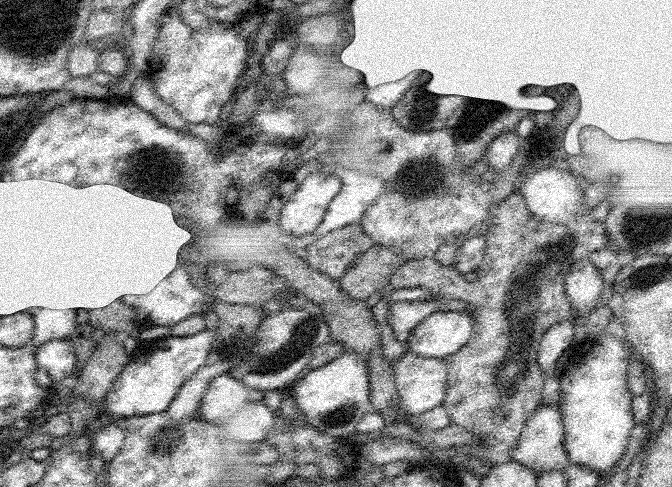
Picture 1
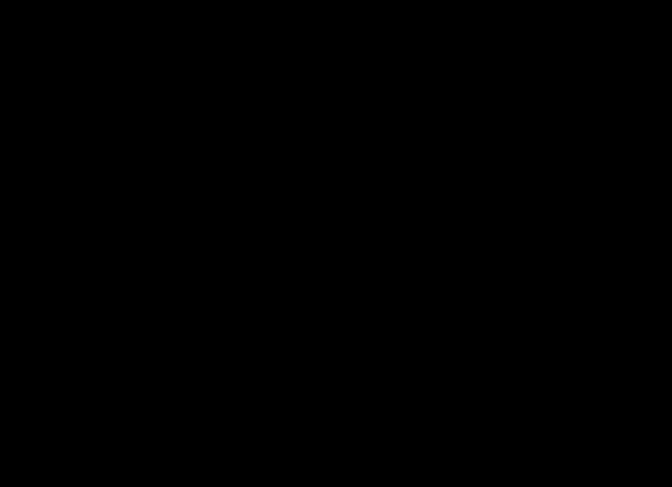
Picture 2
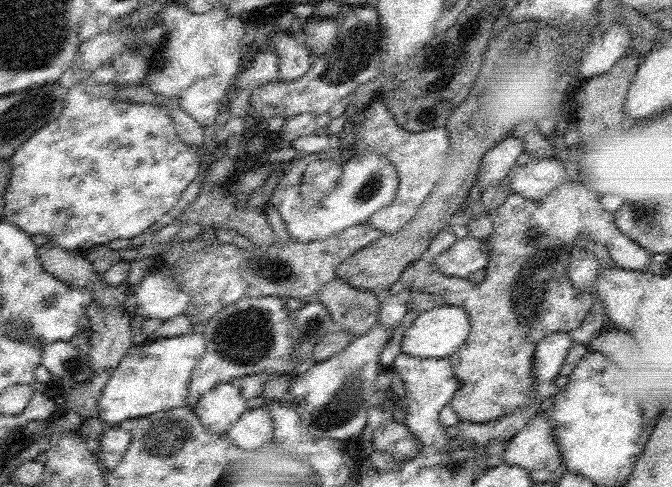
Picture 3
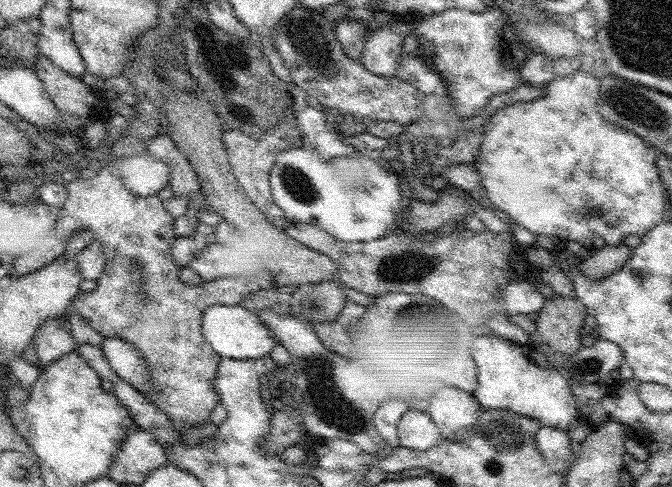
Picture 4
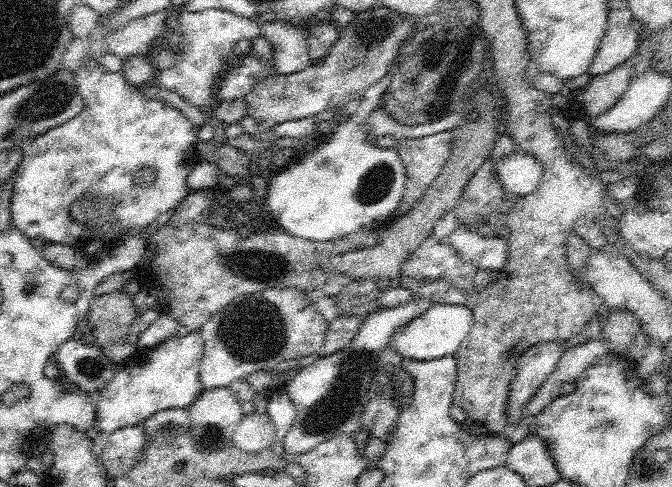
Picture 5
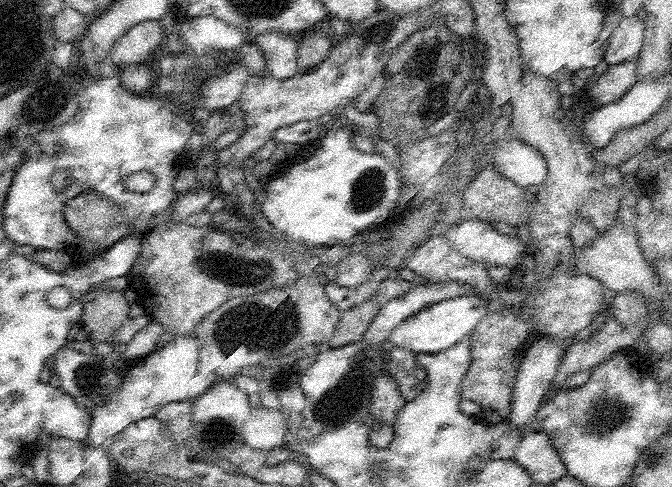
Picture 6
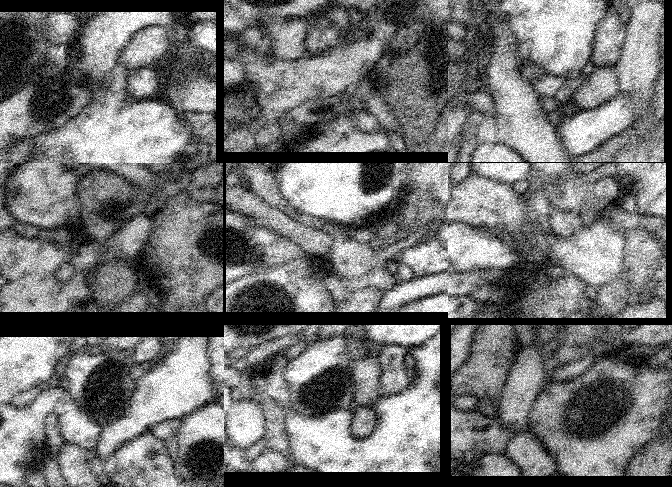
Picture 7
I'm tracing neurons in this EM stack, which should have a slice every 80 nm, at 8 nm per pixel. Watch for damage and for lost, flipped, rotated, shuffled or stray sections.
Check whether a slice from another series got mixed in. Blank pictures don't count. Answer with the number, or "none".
none

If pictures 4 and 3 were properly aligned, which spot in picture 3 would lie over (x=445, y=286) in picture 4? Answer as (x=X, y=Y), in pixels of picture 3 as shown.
(x=226, y=286)

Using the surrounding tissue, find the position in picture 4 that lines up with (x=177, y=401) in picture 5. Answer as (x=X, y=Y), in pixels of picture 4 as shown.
(x=494, y=401)

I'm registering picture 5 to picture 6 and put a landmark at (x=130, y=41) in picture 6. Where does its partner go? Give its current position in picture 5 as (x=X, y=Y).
(x=138, y=34)

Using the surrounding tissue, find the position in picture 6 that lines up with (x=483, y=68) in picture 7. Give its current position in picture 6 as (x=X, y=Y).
(x=483, y=76)

